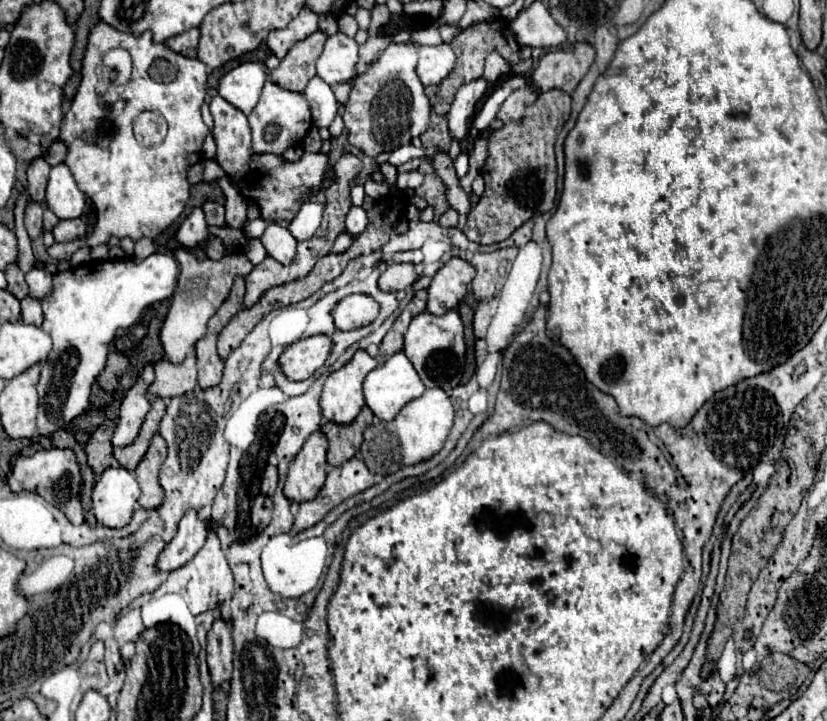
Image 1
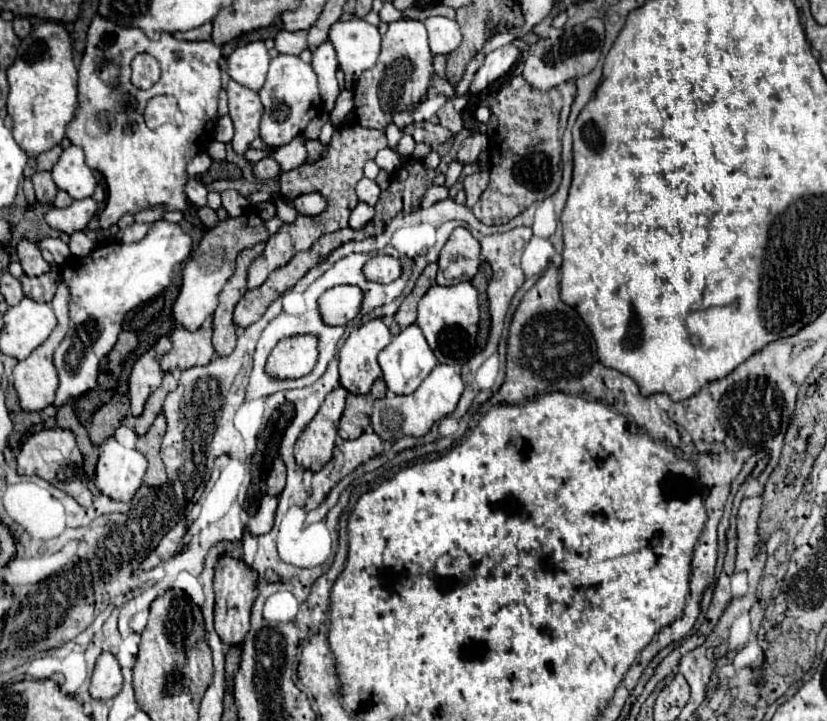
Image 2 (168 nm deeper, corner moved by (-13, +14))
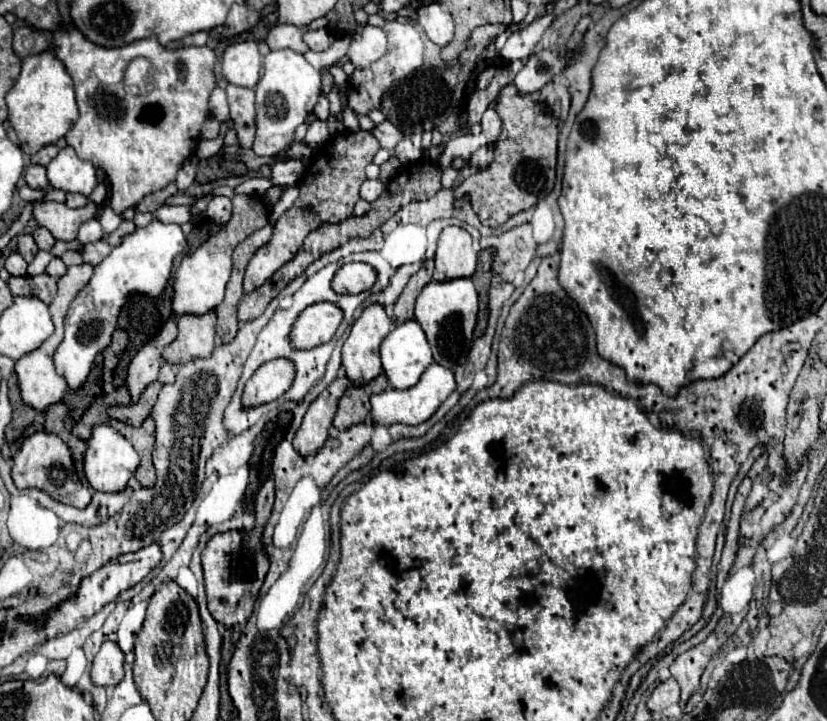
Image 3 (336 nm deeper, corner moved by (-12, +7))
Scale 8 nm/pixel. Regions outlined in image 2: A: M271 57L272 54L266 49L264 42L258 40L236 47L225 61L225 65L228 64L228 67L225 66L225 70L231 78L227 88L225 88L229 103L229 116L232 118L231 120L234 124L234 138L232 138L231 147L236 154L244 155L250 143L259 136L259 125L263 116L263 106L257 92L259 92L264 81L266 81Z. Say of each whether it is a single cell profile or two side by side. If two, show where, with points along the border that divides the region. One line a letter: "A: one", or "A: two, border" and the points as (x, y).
A: two, border (231, 80), (234, 79), (256, 92)

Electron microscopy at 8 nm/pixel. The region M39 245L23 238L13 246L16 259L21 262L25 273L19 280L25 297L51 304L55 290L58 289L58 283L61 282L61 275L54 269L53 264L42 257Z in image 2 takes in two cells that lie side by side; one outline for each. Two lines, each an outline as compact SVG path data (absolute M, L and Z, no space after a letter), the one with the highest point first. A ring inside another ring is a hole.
M23 238L17 245L13 246L16 259L21 262L25 275L40 276L41 274L49 273L55 268L53 264L48 263L42 257L40 248L38 248L39 245L29 239Z
M54 269L40 276L23 275L19 280L25 297L51 304L55 290L58 289L58 283L61 282L61 275L58 270Z

